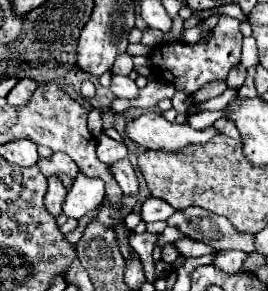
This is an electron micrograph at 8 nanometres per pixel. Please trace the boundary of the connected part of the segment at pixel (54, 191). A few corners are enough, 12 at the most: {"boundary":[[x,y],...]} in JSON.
{"boundary":[[48,178],[44,206],[52,216],[62,212],[66,188]]}

